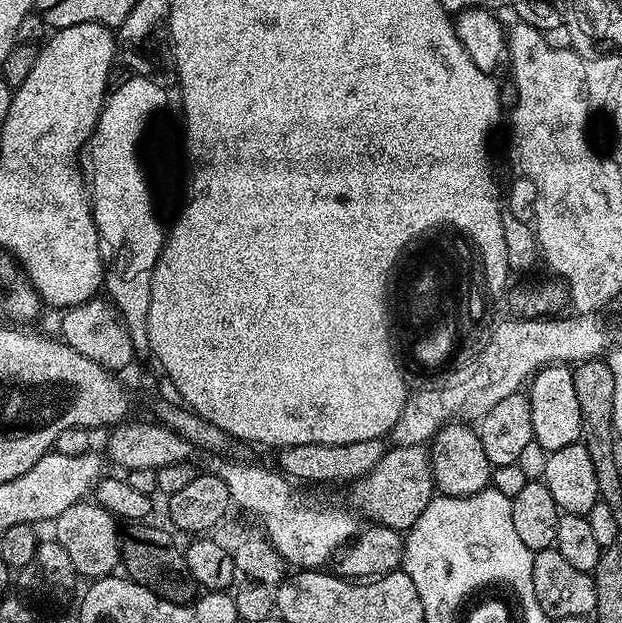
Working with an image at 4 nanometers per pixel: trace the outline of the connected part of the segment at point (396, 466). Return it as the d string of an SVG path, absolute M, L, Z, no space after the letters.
M390 445L383 460L375 464L362 478L352 483L353 502L362 515L369 517L378 526L386 526L398 532L407 532L423 514L423 508L435 496L433 473L429 455L424 445L401 447Z

